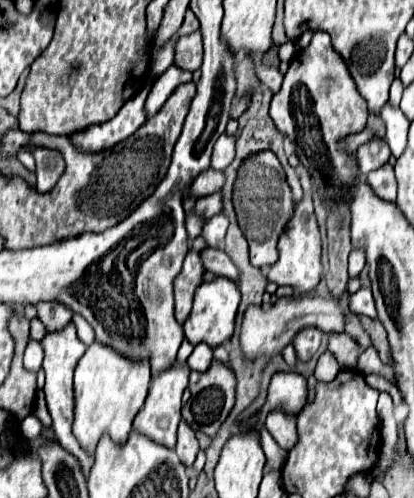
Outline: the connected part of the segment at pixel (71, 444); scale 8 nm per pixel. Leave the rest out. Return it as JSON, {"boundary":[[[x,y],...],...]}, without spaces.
{"boundary":[[[69,323],[65,329],[45,335],[45,339],[41,341],[43,349],[45,349],[45,359],[43,359],[43,369],[45,369],[45,401],[47,401],[47,409],[49,415],[53,419],[53,431],[55,431],[55,439],[65,447],[65,451],[69,451],[81,465],[81,471],[87,479],[89,471],[91,471],[91,463],[95,461],[95,457],[91,453],[87,453],[85,449],[81,449],[81,445],[77,443],[77,439],[71,433],[71,425],[73,425],[73,409],[75,409],[75,401],[73,401],[73,371],[75,371],[75,363],[83,357],[85,353],[85,345],[79,341],[77,333],[75,333],[75,325]]]}

